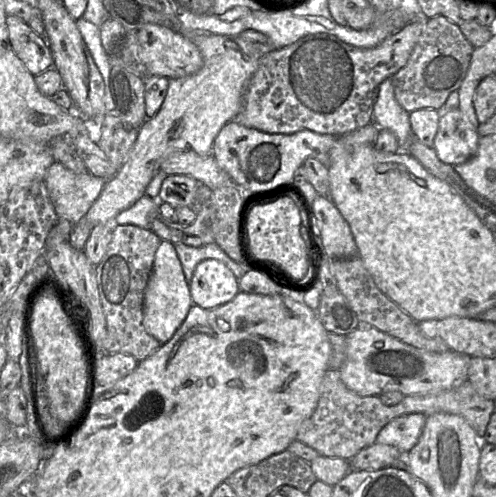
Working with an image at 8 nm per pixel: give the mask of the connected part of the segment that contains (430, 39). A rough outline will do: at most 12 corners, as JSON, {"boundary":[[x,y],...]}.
{"boundary":[[443,16],[425,20],[392,76],[407,111],[440,109],[474,47]]}

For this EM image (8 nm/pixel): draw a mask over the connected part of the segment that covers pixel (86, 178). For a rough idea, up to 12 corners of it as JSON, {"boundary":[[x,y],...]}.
{"boundary":[[54,161],[44,182],[58,217],[75,225],[107,181]]}

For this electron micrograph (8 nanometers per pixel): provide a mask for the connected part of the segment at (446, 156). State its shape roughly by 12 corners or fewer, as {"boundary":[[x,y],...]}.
{"boundary":[[454,109],[441,114],[433,148],[458,166],[476,154],[474,126]]}

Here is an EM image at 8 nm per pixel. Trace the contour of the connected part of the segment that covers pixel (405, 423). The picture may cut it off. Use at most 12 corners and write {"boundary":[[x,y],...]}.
{"boundary":[[426,417],[394,418],[375,442],[407,454],[417,444]]}

